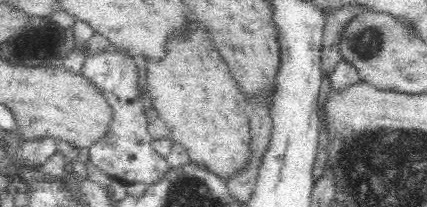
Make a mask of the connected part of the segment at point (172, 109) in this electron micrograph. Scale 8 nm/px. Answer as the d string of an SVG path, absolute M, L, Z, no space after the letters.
M200 25L196 27L200 29L191 32L187 43L174 39L167 44L167 58L164 58L164 62L147 62L148 92L154 109L168 128L168 138L186 150L194 165L227 183L235 174L249 167L254 153L247 98L238 90L209 36L202 32Z

